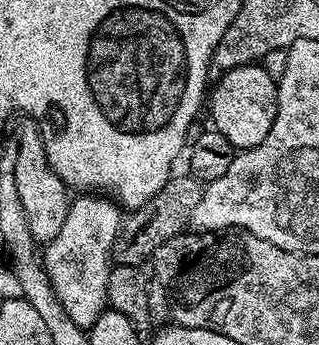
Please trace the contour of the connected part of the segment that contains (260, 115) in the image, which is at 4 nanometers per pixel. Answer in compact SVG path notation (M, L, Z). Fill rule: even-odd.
M252 64L250 66L234 66L232 70L222 71L218 75L219 79L214 79L209 90L209 97L206 99L206 109L211 109L210 125L229 140L229 144L235 146L236 151L257 148L265 136L269 136L269 128L273 128L273 120L277 116L277 92L279 91L276 79L271 76L262 64Z

